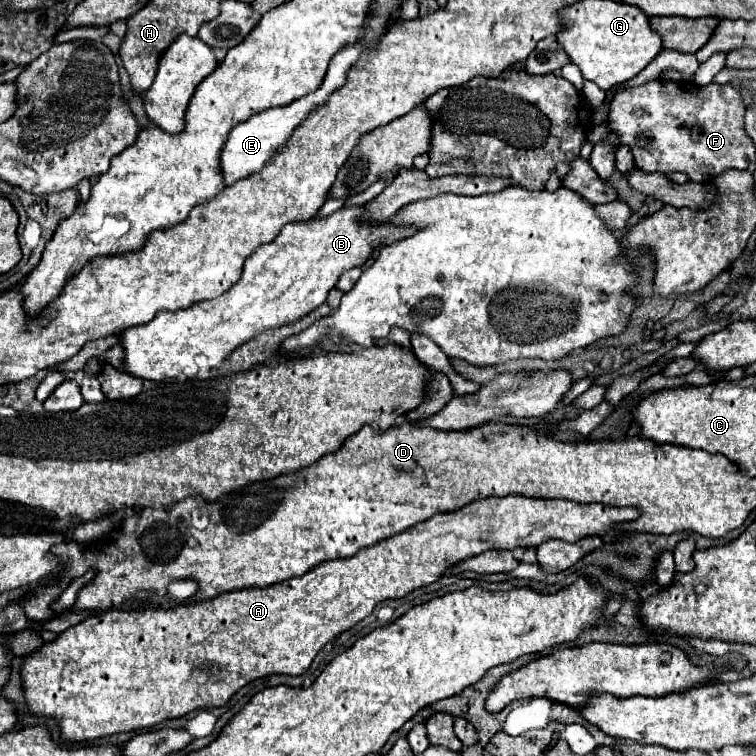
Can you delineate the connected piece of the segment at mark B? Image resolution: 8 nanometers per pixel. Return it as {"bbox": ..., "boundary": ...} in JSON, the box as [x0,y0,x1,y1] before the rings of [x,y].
{"bbox":[121,208,415,380],"boundary":[[[341,208],[335,214],[321,220],[311,218],[307,222],[287,224],[277,236],[277,240],[263,244],[261,248],[257,248],[257,252],[253,252],[253,256],[249,256],[241,280],[237,280],[223,296],[217,296],[213,300],[203,300],[201,304],[193,304],[193,308],[185,308],[181,312],[159,312],[149,324],[127,328],[121,334],[123,348],[125,348],[125,370],[143,380],[165,380],[165,378],[177,378],[181,374],[185,378],[195,378],[203,368],[215,370],[223,366],[229,354],[241,344],[257,338],[265,330],[275,330],[285,324],[293,324],[299,318],[307,316],[317,306],[321,306],[329,290],[335,288],[339,276],[345,270],[361,266],[371,256],[373,246],[391,244],[393,240],[401,240],[415,232],[411,226],[391,228],[389,220],[385,220],[381,226],[365,228],[357,224],[359,216],[361,216],[361,208],[351,208],[351,210]]]}

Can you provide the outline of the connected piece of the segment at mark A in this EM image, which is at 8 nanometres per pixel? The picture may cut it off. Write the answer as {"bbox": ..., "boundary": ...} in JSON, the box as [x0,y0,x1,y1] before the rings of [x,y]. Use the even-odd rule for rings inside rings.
{"bbox":[23,494,635,742],"boundary":[[[517,494],[477,500],[449,514],[435,514],[433,518],[397,536],[381,540],[371,548],[363,548],[351,558],[321,562],[303,576],[265,588],[233,590],[201,604],[187,604],[169,610],[107,610],[97,616],[89,616],[23,658],[23,696],[33,716],[51,716],[59,724],[61,740],[65,742],[93,742],[97,738],[133,732],[165,720],[181,718],[195,710],[219,708],[255,678],[269,674],[303,674],[329,640],[367,618],[379,602],[403,598],[405,594],[435,582],[449,566],[455,566],[465,558],[473,558],[493,548],[537,548],[549,538],[577,542],[589,534],[603,536],[615,522],[633,520],[635,516],[635,508],[609,508],[603,504],[525,498]]]}

